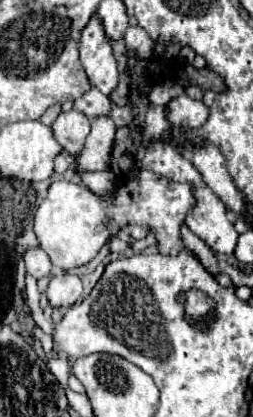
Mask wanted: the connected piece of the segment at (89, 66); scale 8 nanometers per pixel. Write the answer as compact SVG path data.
M92 17L86 29L82 31L80 61L90 79L90 85L98 87L104 95L110 95L120 81L120 73L98 17Z

